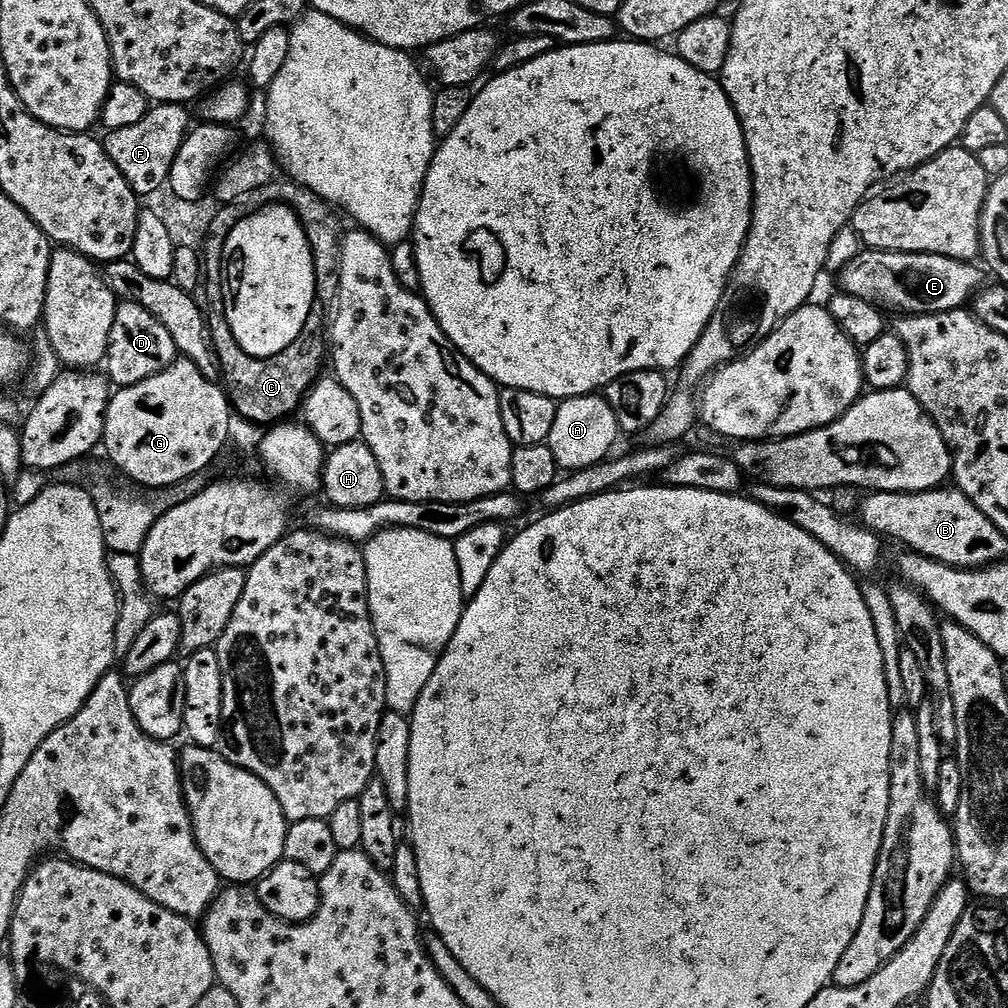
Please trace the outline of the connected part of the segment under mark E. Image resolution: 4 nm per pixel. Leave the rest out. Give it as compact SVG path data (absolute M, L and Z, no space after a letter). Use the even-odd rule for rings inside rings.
M863 250L858 253L846 267L838 273L839 291L850 294L854 298L862 298L866 302L875 304L881 309L897 308L897 313L914 316L929 316L939 312L954 312L965 307L964 304L973 299L981 288L985 287L986 280L980 273L981 265L971 260L946 258L942 254L929 252L874 252Z

